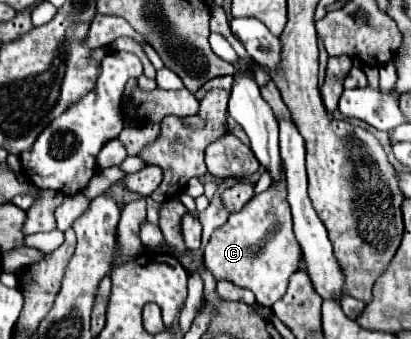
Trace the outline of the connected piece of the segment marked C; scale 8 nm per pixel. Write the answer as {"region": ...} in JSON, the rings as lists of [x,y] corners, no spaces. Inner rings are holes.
{"region":[[[282,174],[282,186],[274,186],[272,182],[266,192],[254,196],[240,212],[230,214],[228,222],[212,234],[204,250],[204,262],[216,280],[226,278],[248,288],[262,306],[272,306],[286,294],[288,278],[298,270],[300,254],[292,232],[290,206],[286,202],[286,178]]]}

